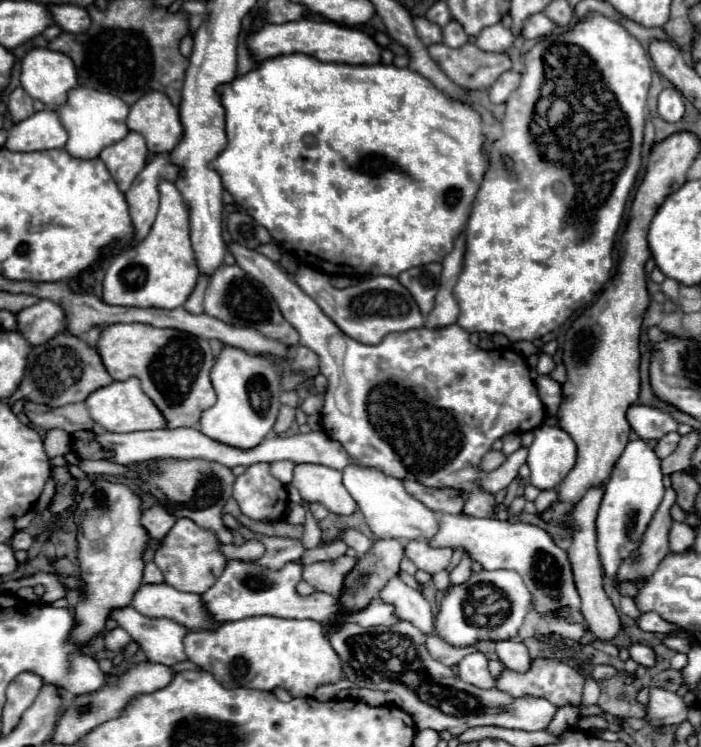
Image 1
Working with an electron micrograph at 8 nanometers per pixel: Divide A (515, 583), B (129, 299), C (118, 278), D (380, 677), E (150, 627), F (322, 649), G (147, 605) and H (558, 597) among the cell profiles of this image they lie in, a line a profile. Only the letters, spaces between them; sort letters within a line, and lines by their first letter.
A
B C
D
E
F
G
H

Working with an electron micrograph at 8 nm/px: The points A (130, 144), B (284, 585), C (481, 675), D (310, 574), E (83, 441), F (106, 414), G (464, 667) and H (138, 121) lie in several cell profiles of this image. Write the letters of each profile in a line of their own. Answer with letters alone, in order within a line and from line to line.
A
B
C G
D
E
F
H

